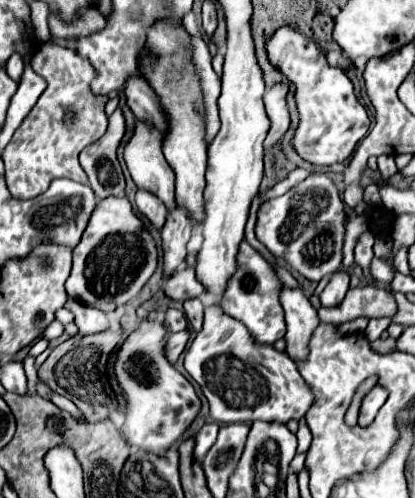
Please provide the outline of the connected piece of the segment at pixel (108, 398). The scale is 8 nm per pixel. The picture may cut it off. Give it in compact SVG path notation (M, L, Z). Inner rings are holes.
M122 328L106 330L90 336L80 336L80 334L72 336L52 350L52 354L40 366L38 376L46 382L46 386L52 392L58 392L70 398L82 410L88 422L106 420L110 412L118 410L118 400L108 380L108 358L110 358L110 352L118 350L124 340L126 340L126 334Z

